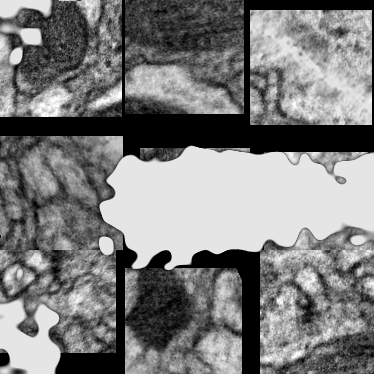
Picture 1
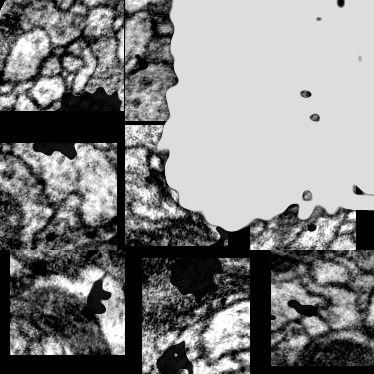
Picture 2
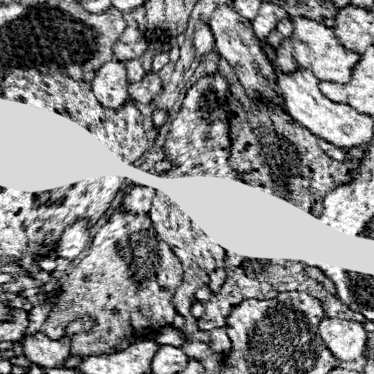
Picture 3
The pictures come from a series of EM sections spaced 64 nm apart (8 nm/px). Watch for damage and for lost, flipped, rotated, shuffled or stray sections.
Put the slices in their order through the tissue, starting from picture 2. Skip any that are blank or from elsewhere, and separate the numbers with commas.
2, 1, 3

